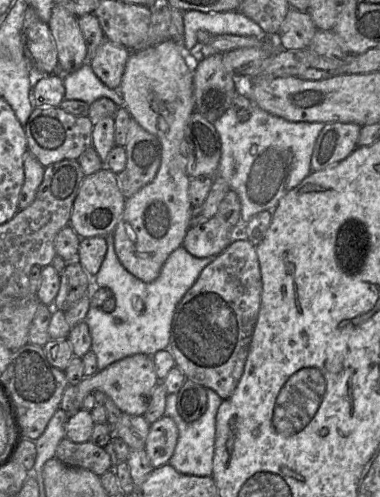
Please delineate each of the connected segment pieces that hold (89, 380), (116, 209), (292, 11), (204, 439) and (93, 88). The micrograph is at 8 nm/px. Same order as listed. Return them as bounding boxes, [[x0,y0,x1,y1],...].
[[75,354,159,416],[70,166,126,238],[276,7,317,50],[165,389,223,477],[64,63,124,107]]

